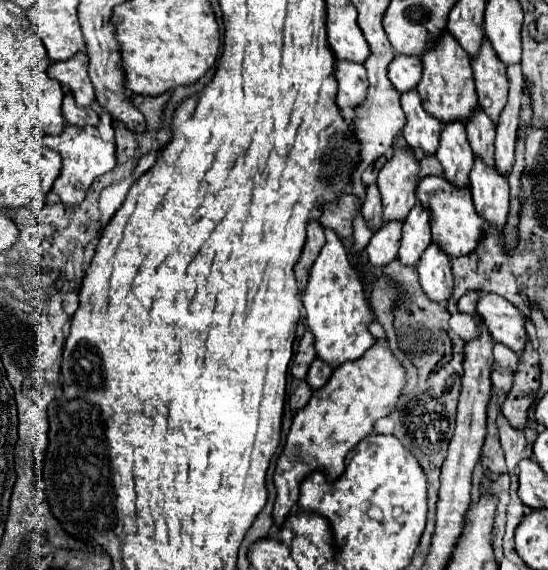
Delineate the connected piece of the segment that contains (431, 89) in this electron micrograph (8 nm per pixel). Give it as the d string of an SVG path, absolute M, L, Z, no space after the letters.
M445 32L437 40L433 50L427 50L427 54L423 54L421 60L423 60L423 78L417 84L417 92L421 96L427 114L435 116L441 124L449 124L457 120L467 122L477 108L477 92L475 92L471 60L467 52L463 52L459 42L449 32Z

